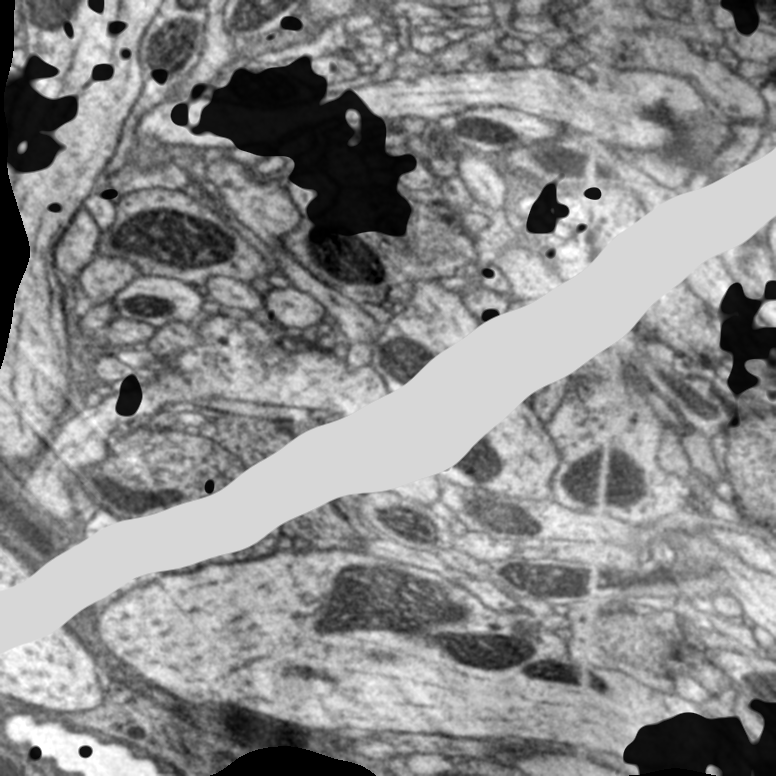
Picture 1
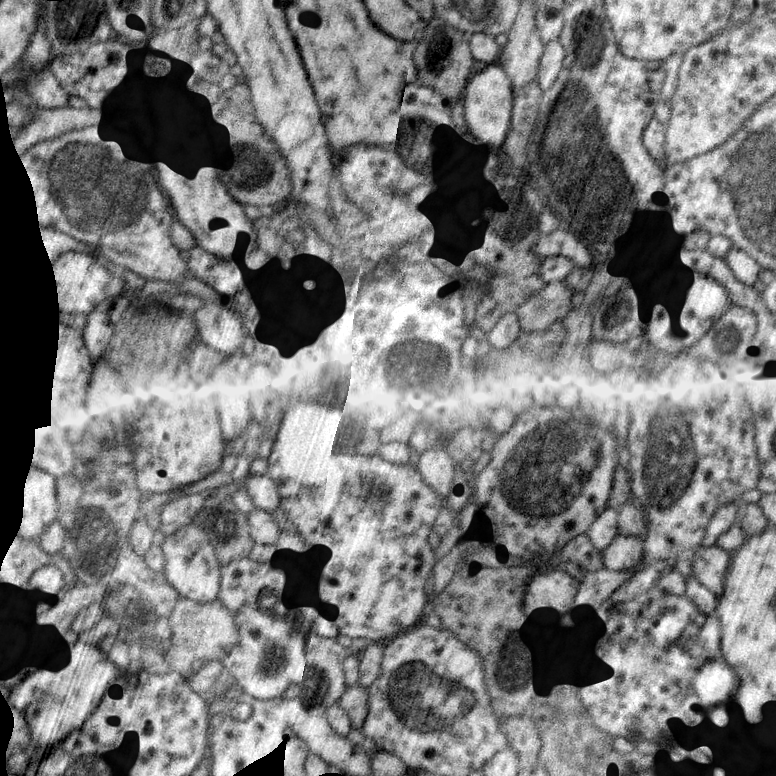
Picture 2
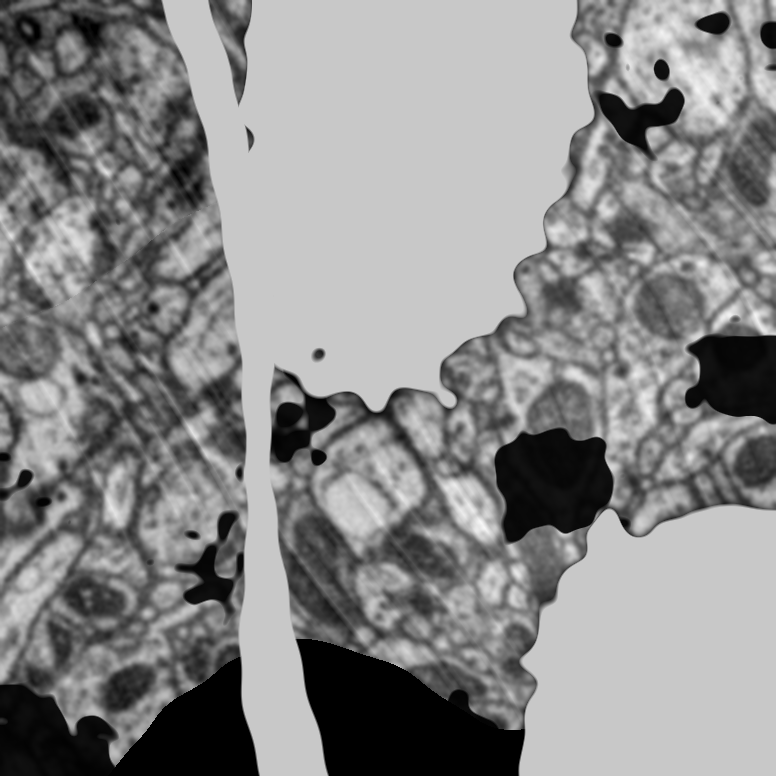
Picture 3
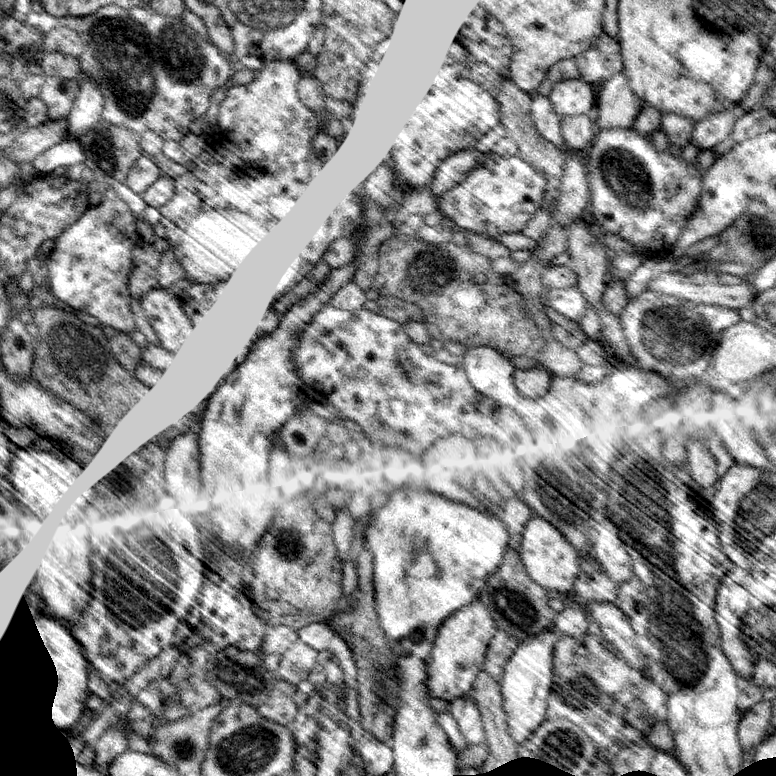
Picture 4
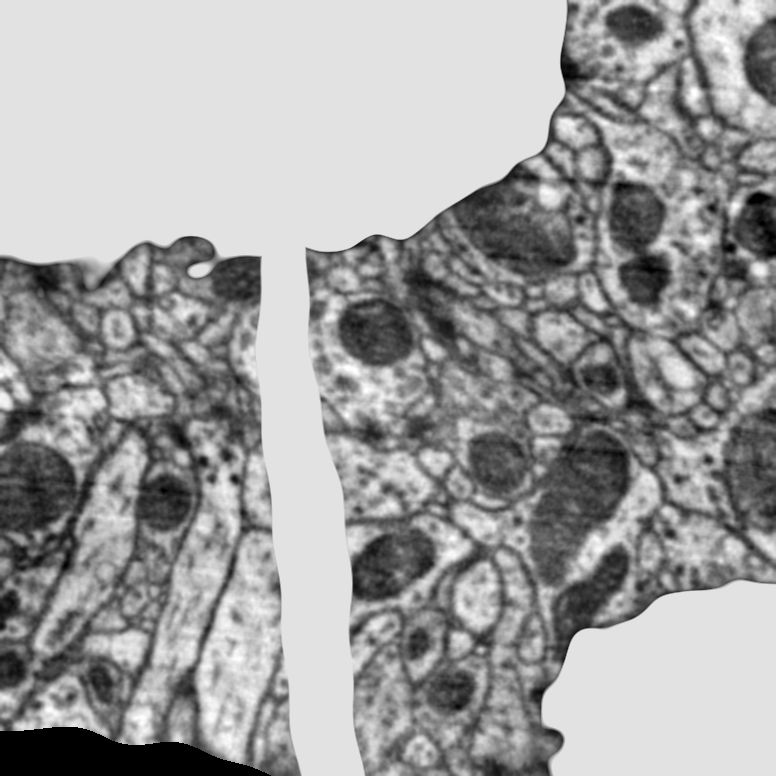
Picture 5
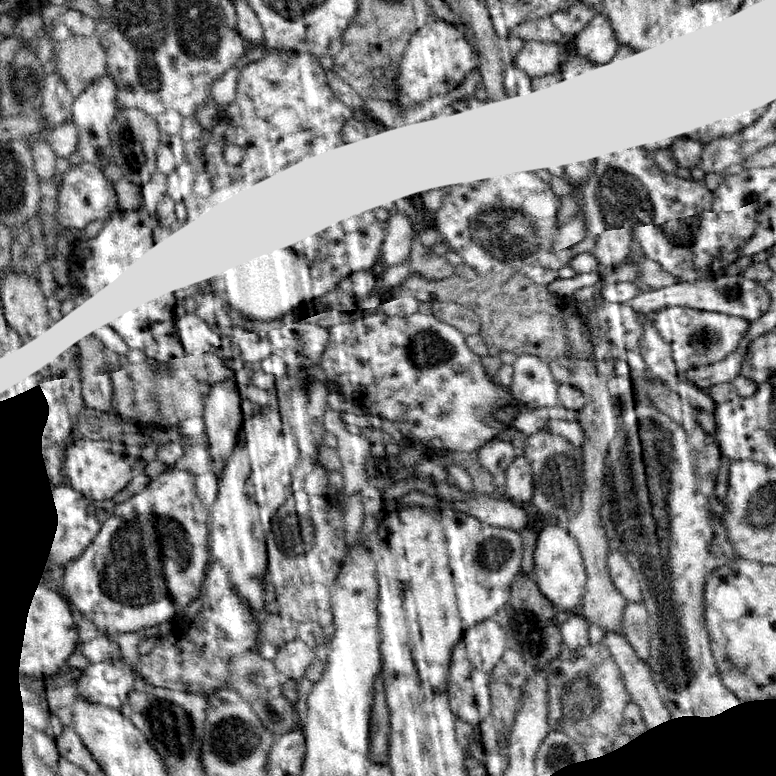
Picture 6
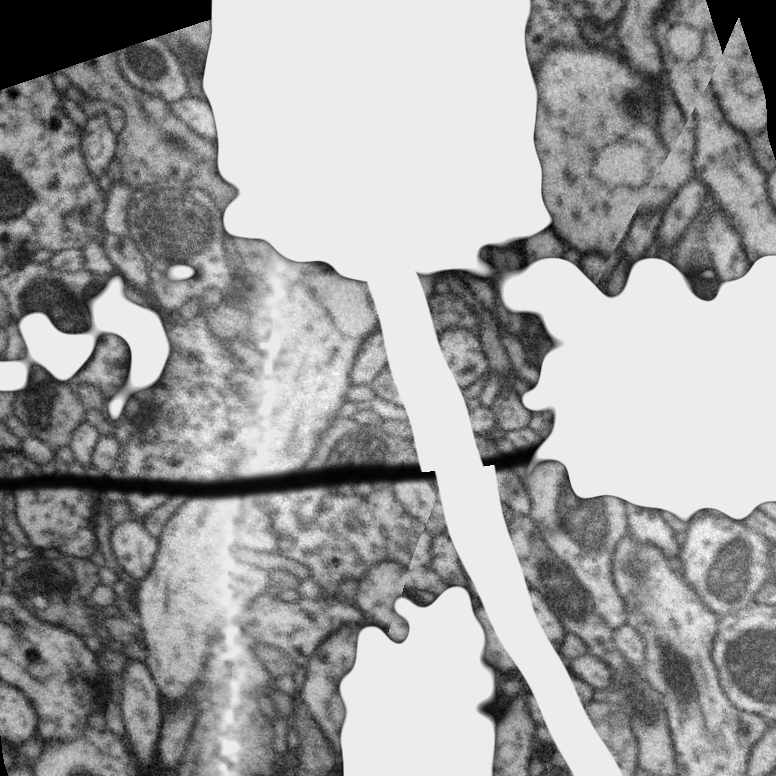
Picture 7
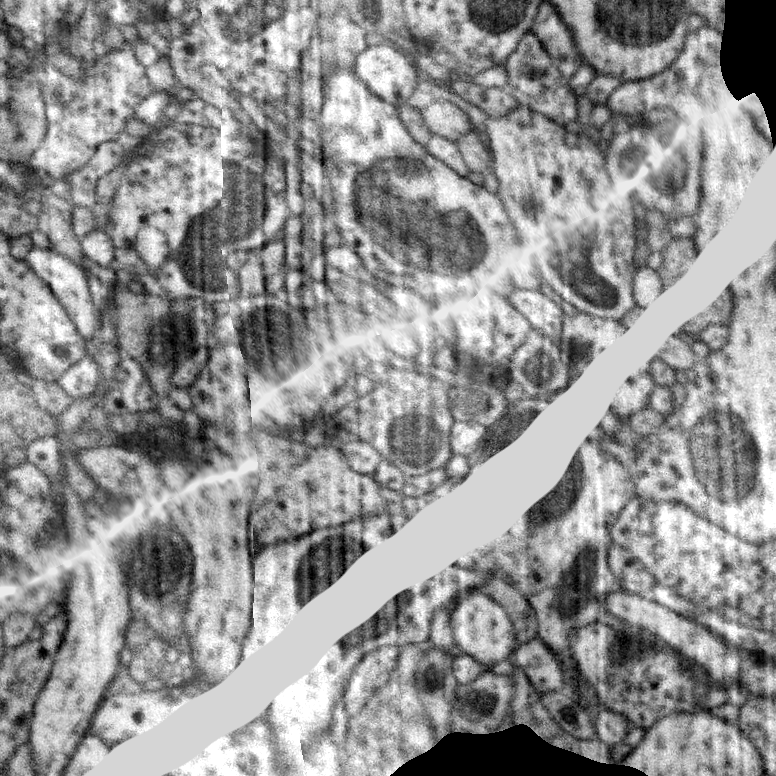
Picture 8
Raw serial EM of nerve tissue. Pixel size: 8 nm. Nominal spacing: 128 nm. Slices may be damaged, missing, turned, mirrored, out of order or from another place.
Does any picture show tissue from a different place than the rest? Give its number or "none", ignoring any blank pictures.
1

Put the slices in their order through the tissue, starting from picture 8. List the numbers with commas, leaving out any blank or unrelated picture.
8, 5, 2, 6, 4, 7, 3

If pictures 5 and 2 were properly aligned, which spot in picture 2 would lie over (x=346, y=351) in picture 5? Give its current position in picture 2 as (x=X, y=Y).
(x=388, y=346)

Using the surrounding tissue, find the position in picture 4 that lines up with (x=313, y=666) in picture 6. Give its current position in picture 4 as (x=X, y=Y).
(x=310, y=665)

